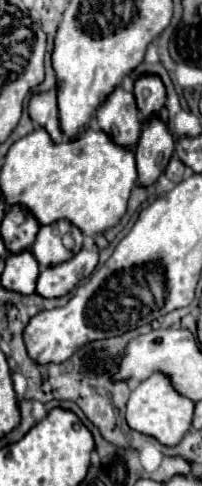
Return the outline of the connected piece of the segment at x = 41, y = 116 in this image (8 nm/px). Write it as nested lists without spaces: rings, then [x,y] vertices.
[[[49,90],[43,94],[37,94],[29,102],[29,116],[35,124],[45,126],[47,134],[53,138],[53,142],[63,142],[65,136],[59,128],[59,114],[57,114],[57,92]]]

